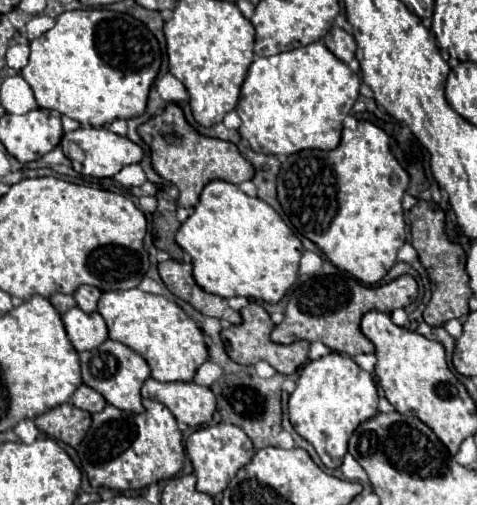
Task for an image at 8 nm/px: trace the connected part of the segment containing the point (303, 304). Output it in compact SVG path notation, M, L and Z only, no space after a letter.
M346 272L310 278L300 284L286 306L284 320L272 330L272 340L276 344L292 344L294 340L308 340L308 342L322 342L330 350L344 352L348 356L356 356L362 352L374 352L374 346L364 334L360 332L360 318L370 312L378 310L390 314L396 308L404 308L414 302L418 294L416 280L412 276L400 276L382 286L366 286L354 280L354 276Z

